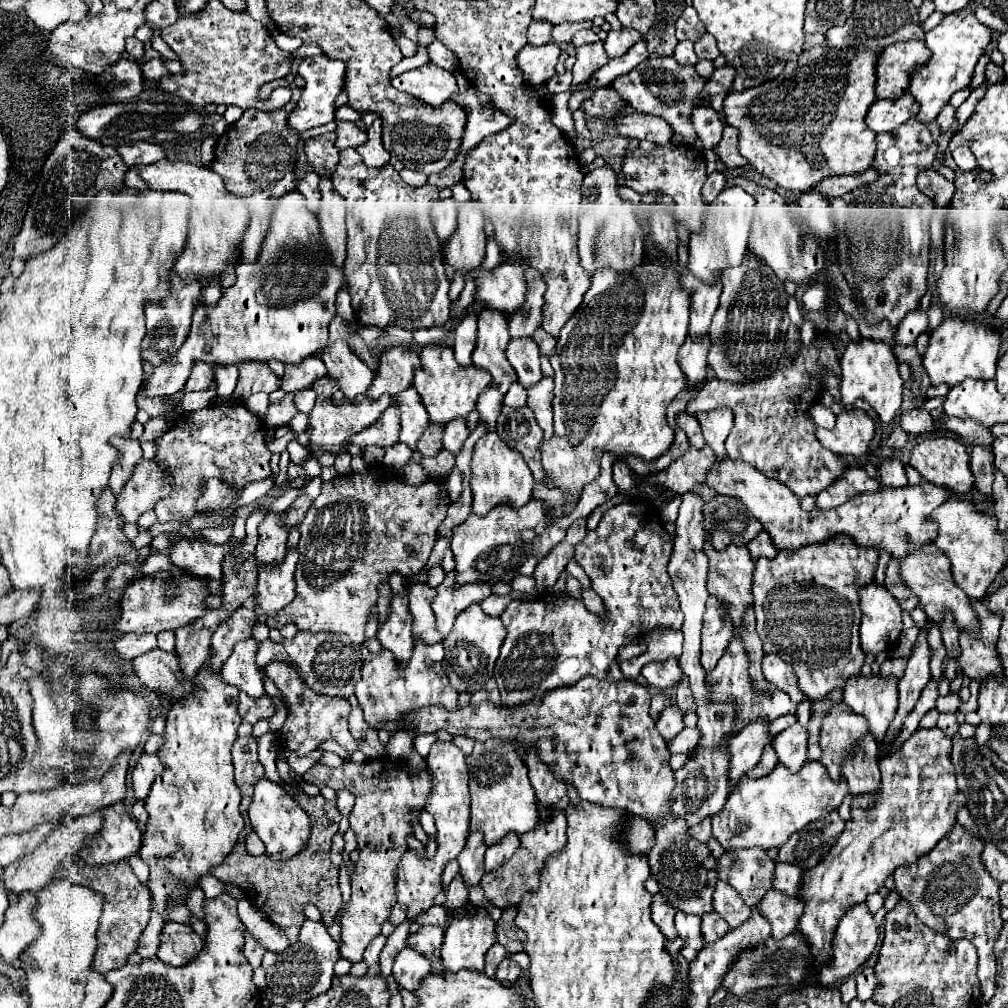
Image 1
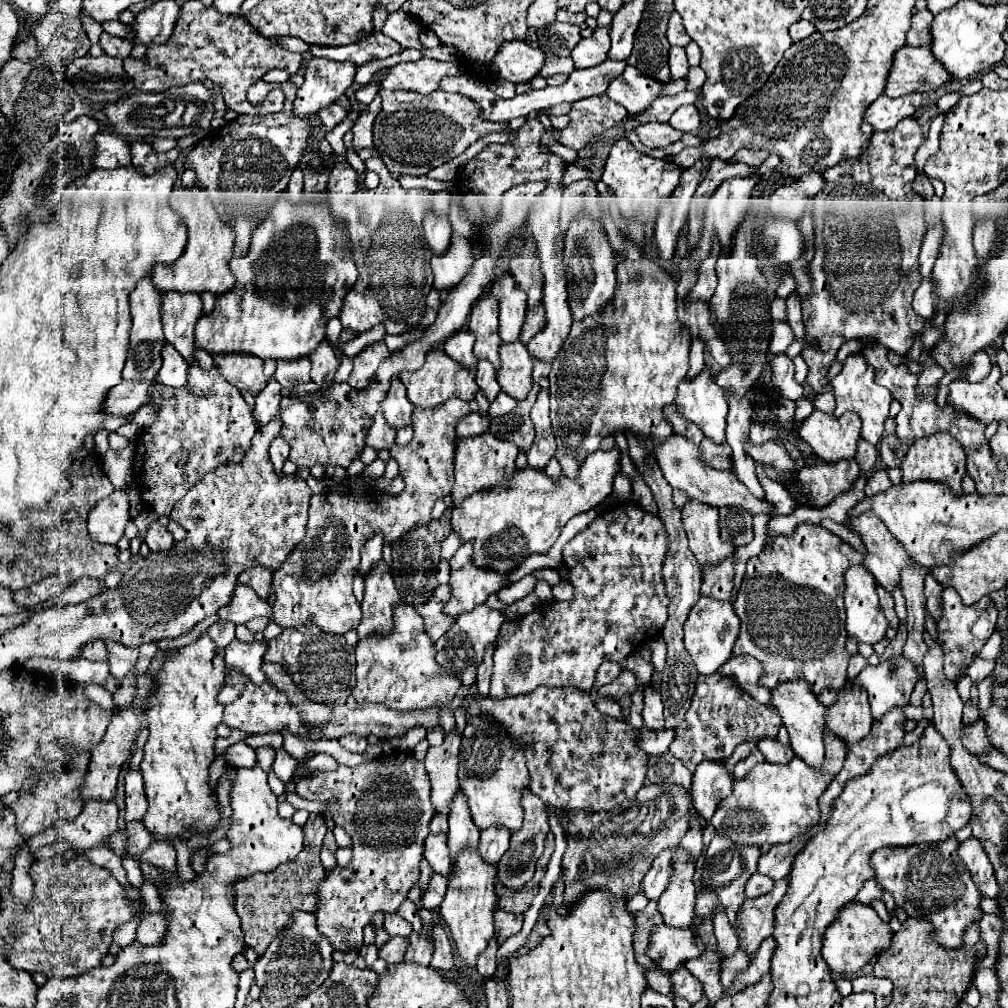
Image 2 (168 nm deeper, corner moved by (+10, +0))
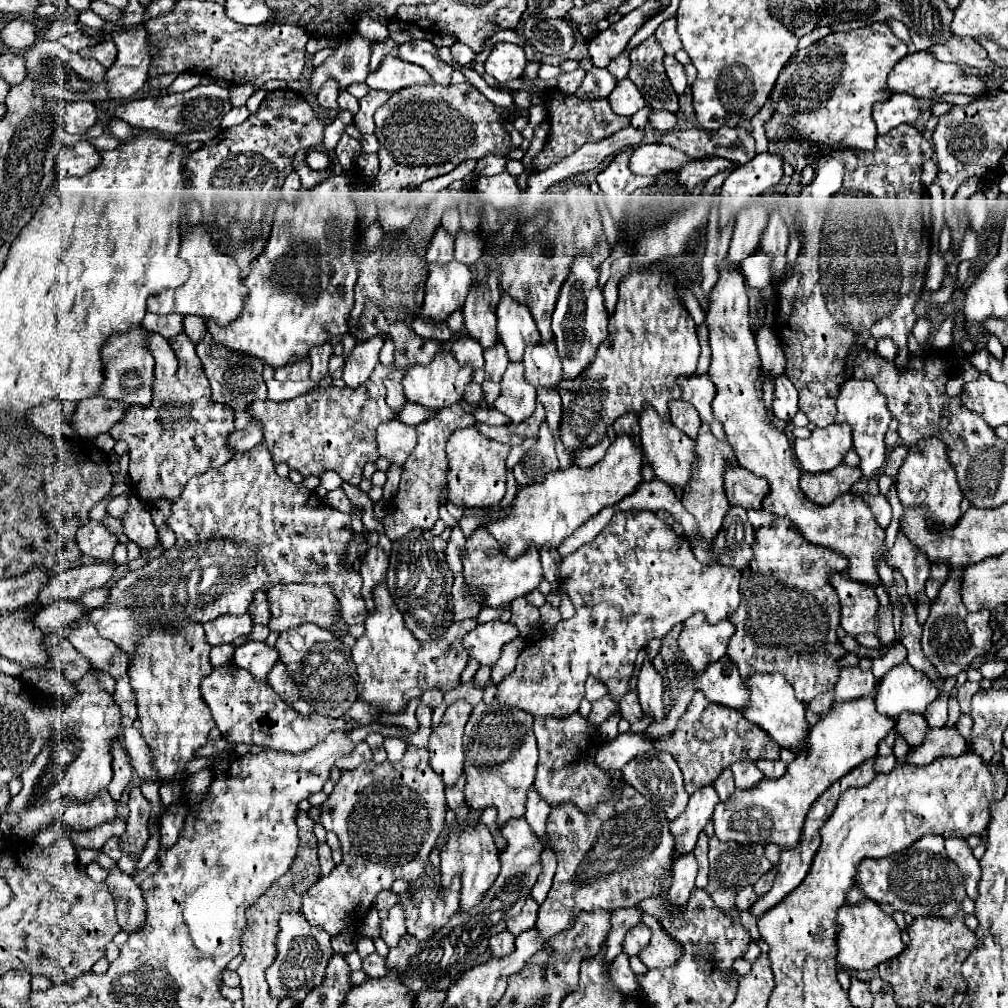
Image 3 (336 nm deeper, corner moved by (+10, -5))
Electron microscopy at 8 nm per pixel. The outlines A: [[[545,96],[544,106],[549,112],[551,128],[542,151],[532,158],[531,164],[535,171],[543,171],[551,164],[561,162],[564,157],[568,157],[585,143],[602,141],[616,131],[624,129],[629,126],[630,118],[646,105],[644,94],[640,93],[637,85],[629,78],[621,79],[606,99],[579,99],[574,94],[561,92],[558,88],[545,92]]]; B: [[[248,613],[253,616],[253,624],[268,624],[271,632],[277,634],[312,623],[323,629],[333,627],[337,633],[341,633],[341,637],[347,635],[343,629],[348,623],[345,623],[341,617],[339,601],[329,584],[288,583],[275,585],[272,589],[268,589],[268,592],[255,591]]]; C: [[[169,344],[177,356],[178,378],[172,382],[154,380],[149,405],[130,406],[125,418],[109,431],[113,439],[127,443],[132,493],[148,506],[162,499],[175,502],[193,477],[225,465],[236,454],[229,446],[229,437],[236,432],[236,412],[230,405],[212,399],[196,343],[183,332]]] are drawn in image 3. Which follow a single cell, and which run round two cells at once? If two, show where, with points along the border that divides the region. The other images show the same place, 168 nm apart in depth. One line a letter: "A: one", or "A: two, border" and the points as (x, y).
A: two, border (608, 98), (610, 107), (615, 112), (630, 117)
B: two, border (268, 592), (267, 599), (270, 610), (268, 623)
C: one

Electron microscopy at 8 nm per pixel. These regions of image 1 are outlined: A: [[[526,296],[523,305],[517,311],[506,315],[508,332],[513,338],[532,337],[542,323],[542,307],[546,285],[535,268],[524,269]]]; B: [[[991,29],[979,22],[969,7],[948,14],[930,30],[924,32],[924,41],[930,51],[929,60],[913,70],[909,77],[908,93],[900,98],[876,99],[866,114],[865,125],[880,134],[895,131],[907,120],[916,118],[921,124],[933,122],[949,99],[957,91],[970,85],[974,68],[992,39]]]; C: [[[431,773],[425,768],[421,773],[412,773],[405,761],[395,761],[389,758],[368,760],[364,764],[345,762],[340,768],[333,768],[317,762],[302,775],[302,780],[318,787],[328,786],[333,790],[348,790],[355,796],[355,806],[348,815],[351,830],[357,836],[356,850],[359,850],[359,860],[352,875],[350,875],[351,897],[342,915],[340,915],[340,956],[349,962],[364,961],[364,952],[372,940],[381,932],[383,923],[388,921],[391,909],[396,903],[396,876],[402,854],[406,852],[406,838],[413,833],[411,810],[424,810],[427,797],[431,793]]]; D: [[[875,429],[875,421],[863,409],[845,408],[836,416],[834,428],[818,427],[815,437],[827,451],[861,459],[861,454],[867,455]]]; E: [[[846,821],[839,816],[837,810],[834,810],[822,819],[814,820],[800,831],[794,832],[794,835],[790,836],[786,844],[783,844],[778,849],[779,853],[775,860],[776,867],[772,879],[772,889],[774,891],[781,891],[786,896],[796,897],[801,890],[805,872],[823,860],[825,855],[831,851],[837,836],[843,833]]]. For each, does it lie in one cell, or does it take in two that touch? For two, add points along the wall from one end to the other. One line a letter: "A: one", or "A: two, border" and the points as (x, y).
A: one
B: two, border (908, 92), (919, 106), (914, 117)
C: one
D: one
E: two, border (776, 862), (788, 862), (805, 871)

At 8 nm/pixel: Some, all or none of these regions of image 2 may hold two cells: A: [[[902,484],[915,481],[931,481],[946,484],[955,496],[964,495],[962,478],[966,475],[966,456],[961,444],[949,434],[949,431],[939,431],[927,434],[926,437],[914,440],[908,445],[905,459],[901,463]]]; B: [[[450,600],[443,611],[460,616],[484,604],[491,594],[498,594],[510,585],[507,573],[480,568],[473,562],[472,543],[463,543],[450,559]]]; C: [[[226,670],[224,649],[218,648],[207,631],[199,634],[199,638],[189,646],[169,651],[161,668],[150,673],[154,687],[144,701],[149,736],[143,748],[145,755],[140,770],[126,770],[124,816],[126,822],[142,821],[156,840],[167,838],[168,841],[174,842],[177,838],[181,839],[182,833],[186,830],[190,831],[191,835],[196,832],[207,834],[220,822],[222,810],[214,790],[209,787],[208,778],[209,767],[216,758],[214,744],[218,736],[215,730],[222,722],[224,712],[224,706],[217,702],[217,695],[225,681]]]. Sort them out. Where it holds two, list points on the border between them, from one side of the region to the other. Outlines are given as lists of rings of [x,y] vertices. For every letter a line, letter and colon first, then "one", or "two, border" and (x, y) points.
A: one
B: one
C: two, border (140, 770), (147, 803), (147, 809), (142, 820)

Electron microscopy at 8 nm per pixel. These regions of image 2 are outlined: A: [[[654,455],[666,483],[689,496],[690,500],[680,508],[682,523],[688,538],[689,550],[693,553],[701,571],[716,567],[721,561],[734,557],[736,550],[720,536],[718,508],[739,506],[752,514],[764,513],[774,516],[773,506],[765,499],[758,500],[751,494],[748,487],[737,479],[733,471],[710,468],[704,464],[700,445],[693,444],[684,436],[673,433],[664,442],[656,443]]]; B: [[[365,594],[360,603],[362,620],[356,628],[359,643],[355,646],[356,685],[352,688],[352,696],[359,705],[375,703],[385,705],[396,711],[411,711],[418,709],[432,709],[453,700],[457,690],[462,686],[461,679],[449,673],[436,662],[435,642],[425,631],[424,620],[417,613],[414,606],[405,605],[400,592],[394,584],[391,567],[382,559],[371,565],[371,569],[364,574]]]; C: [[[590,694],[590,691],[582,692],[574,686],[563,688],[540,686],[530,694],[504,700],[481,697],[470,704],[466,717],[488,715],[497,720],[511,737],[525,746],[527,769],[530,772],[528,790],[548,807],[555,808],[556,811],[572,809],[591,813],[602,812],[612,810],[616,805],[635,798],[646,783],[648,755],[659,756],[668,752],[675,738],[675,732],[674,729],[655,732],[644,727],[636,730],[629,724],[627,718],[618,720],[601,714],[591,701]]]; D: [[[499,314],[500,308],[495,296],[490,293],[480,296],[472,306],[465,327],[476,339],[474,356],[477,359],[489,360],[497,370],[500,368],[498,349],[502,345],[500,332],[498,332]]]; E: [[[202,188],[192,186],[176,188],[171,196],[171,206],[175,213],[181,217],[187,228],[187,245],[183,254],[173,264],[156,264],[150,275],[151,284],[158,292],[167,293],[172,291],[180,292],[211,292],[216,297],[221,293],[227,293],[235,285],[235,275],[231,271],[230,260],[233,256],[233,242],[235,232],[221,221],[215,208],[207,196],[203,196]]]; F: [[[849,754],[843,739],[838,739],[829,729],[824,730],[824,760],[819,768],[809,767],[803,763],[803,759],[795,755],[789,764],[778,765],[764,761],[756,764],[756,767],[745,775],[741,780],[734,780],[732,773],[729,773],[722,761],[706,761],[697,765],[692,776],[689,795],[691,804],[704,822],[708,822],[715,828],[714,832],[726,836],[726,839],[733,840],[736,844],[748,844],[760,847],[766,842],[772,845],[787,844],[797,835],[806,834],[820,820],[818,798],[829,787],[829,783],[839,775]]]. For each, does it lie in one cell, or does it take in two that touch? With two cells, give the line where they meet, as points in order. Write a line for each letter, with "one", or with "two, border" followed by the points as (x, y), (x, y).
A: two, border (690, 499), (700, 500), (717, 509)
B: two, border (404, 605), (396, 605), (392, 609), (392, 628), (388, 633), (376, 632), (361, 639)
C: two, border (640, 730), (635, 742), (647, 755)
D: one
E: one
F: two, border (734, 780), (730, 793), (716, 806), (708, 821)

